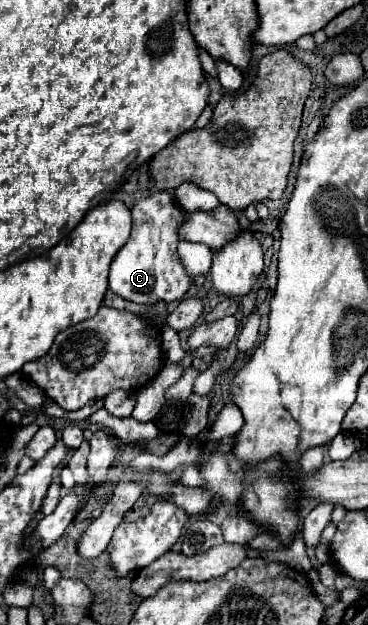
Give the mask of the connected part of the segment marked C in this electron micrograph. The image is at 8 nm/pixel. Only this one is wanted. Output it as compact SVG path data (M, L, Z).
M159 190L149 198L139 200L131 208L133 230L125 246L117 252L111 262L109 288L125 300L135 304L155 302L179 302L191 288L191 278L185 272L177 252L177 230L183 222L183 212L167 190Z

